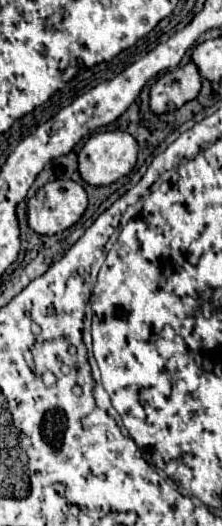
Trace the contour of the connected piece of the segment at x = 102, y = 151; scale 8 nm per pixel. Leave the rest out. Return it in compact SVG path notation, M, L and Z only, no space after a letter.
M96 132L78 154L78 172L90 186L108 186L134 168L136 154L138 144L128 132Z

